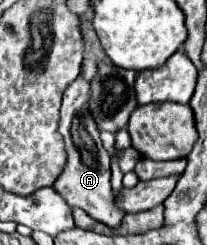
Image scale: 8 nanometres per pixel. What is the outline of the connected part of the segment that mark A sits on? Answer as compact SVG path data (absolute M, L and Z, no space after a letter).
M80 72L80 76L66 88L62 110L60 110L60 114L62 114L60 132L66 142L68 164L66 164L62 176L56 180L54 190L58 190L58 194L70 206L82 208L94 220L98 220L110 228L118 228L122 224L122 218L126 212L116 206L116 196L110 188L110 154L102 146L98 126L88 110L88 102L90 102L90 80L86 80Z

